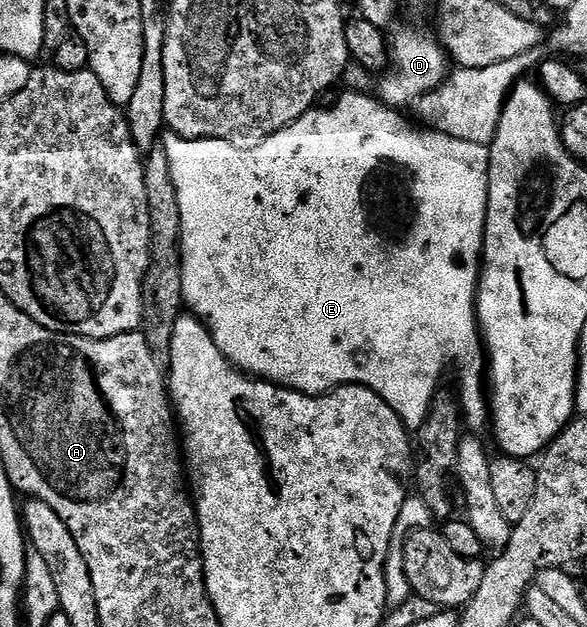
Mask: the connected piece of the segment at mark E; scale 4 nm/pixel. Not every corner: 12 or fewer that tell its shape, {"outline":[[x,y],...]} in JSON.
{"outline":[[347,91],[168,132],[236,369],[489,421],[486,145]]}

